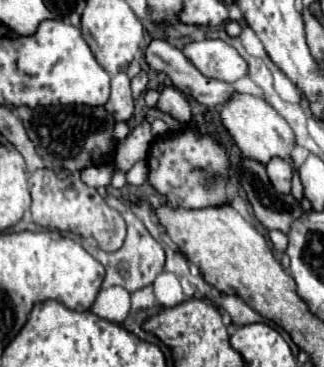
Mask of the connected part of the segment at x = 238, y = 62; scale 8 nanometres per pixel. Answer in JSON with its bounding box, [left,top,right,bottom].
[183,40,247,82]

